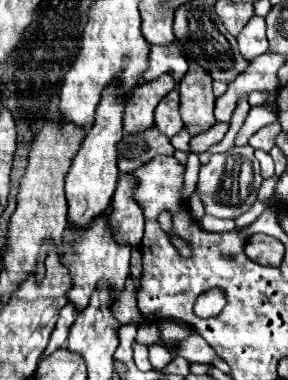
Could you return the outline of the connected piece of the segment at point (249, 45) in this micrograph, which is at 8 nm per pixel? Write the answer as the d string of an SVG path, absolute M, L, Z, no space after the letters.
M252 17L246 27L240 31L238 49L244 57L258 57L268 51L268 39L266 39L266 23L264 17Z

